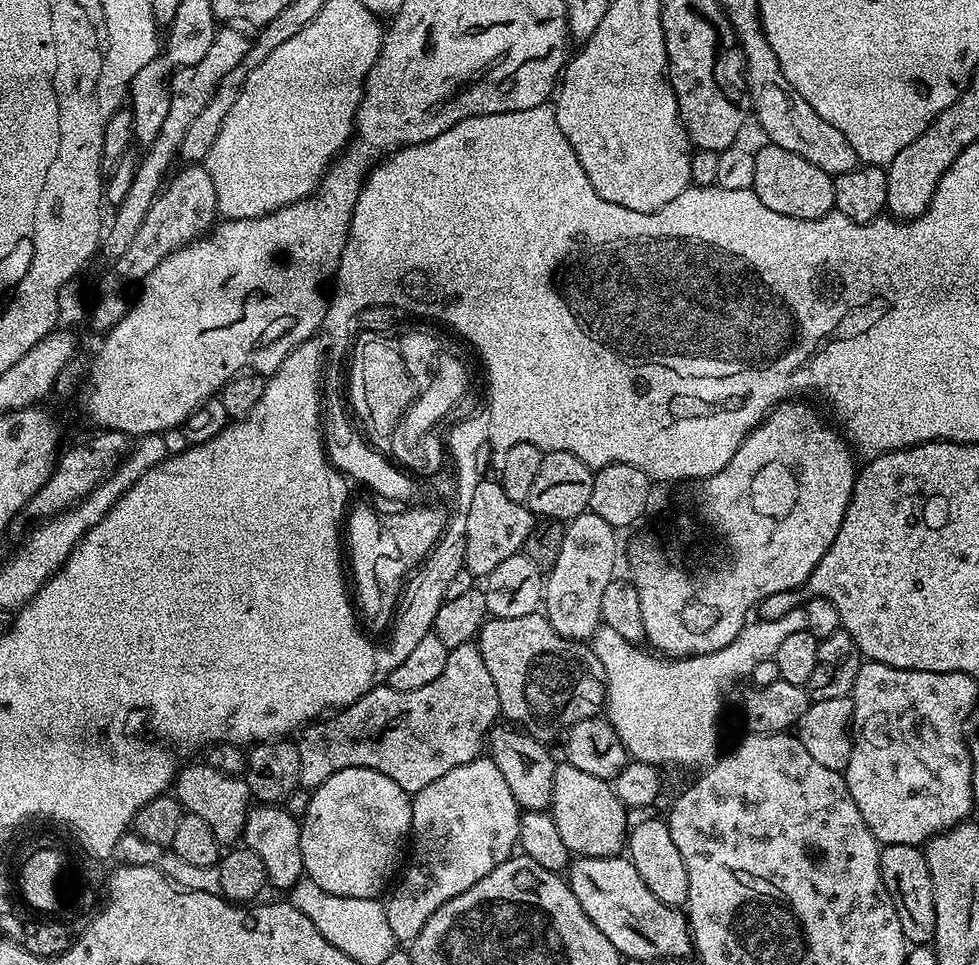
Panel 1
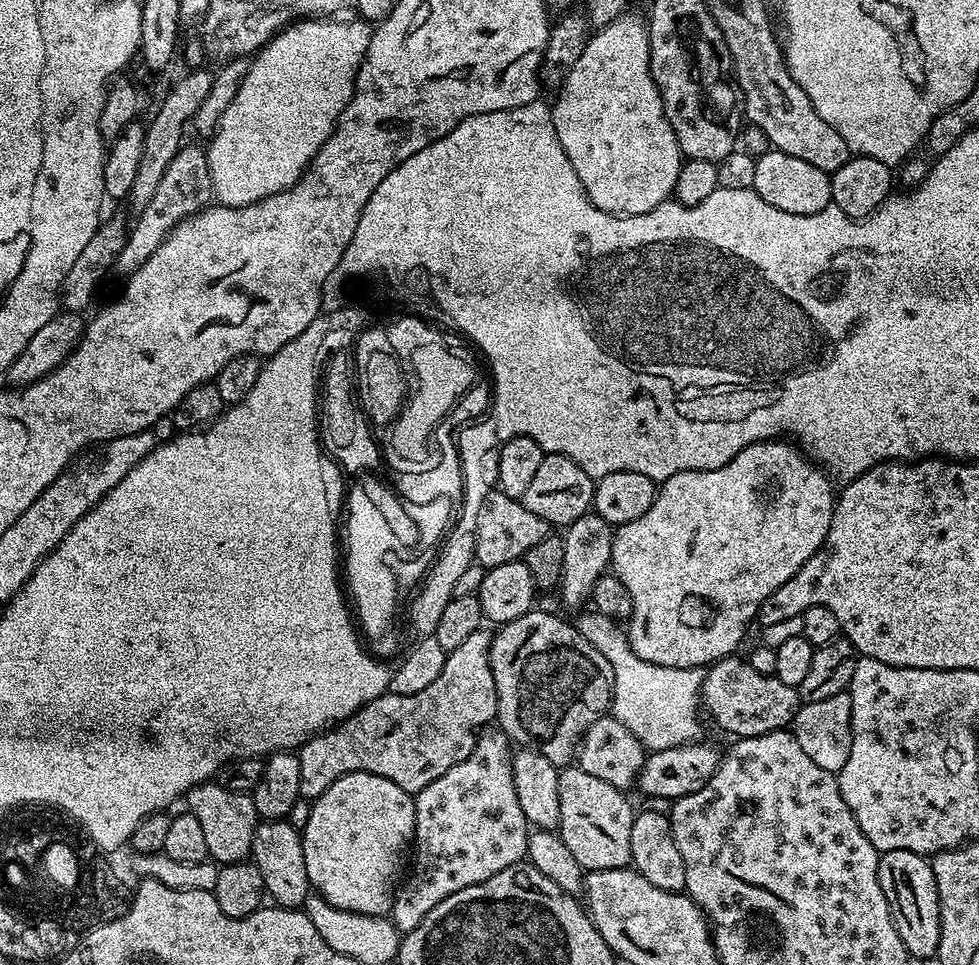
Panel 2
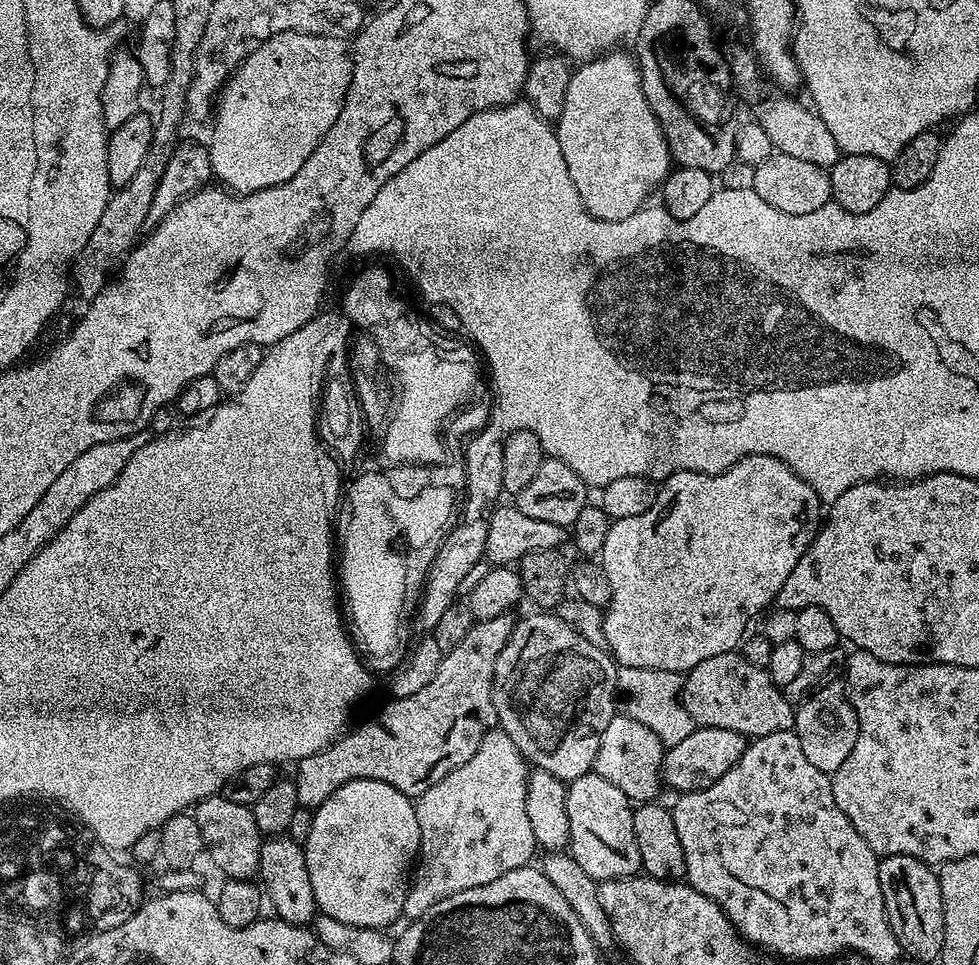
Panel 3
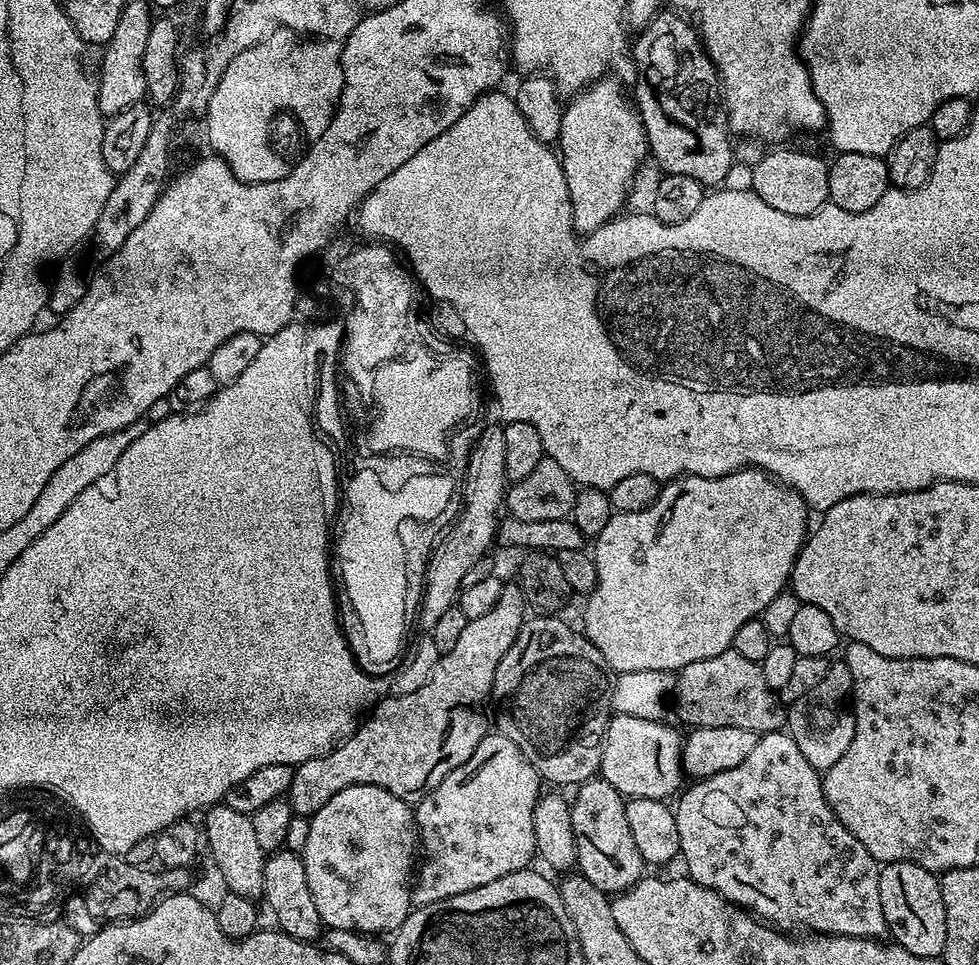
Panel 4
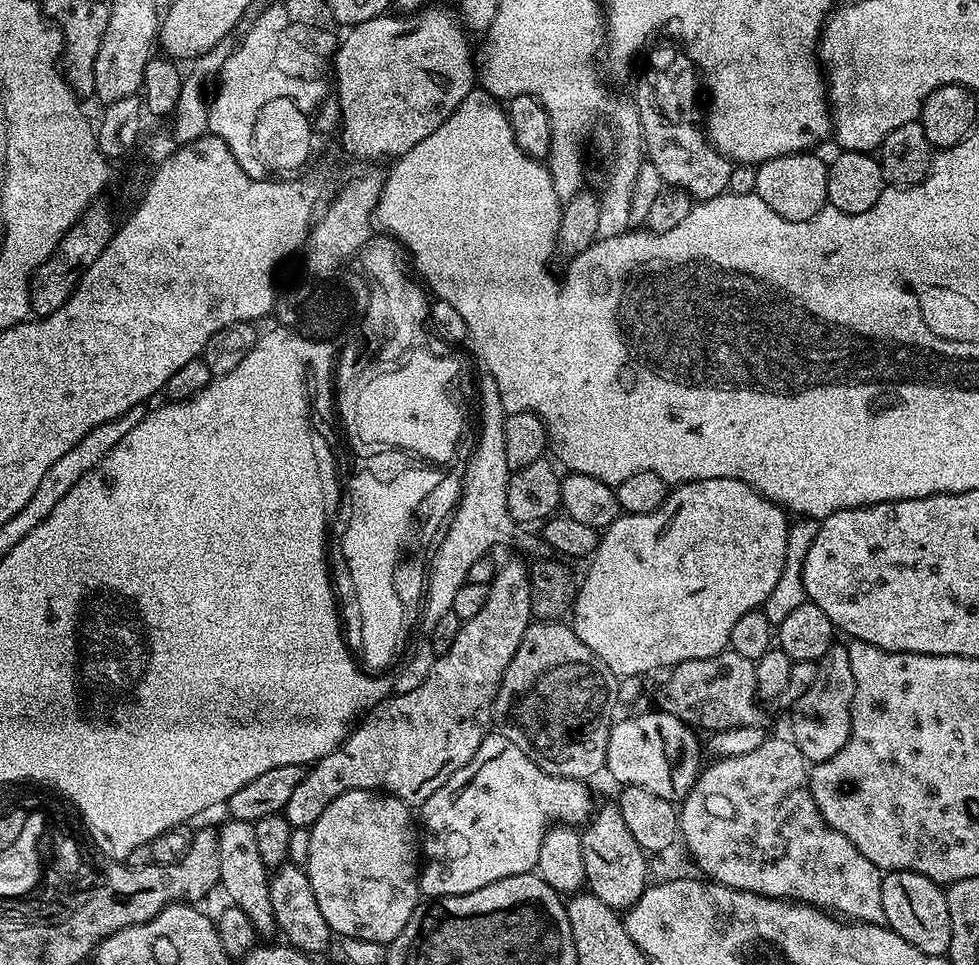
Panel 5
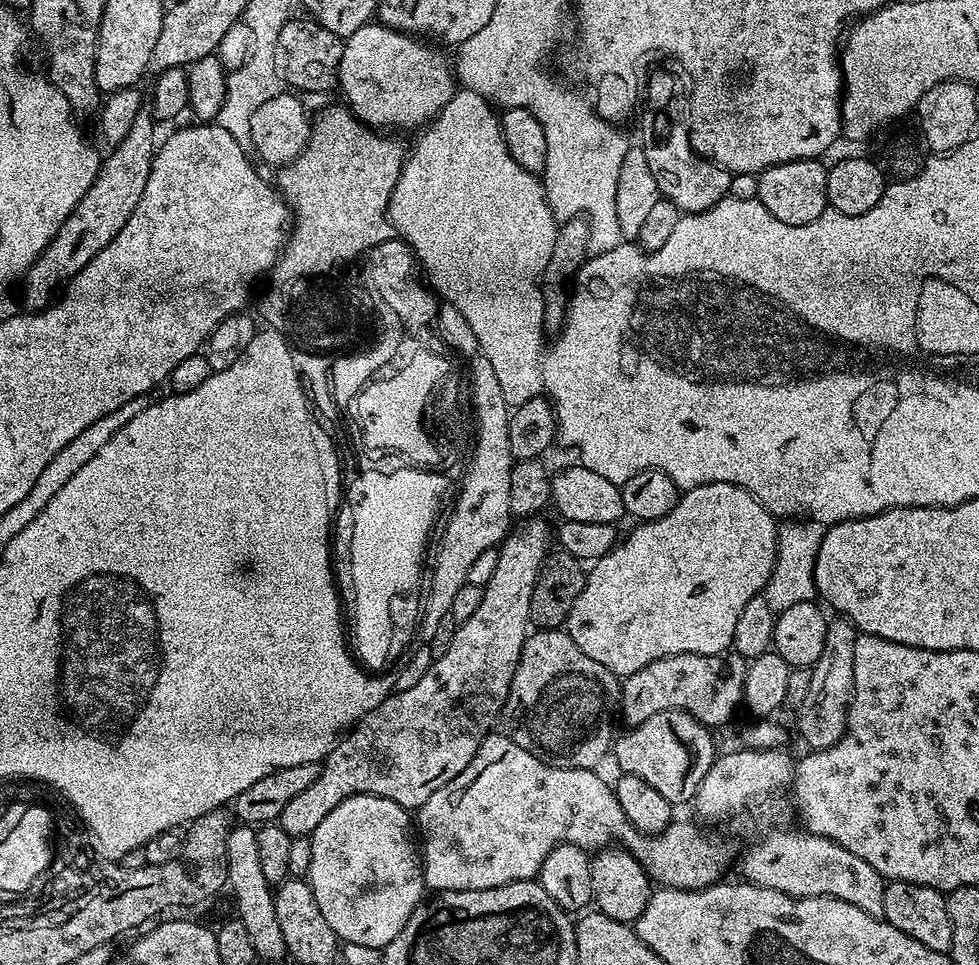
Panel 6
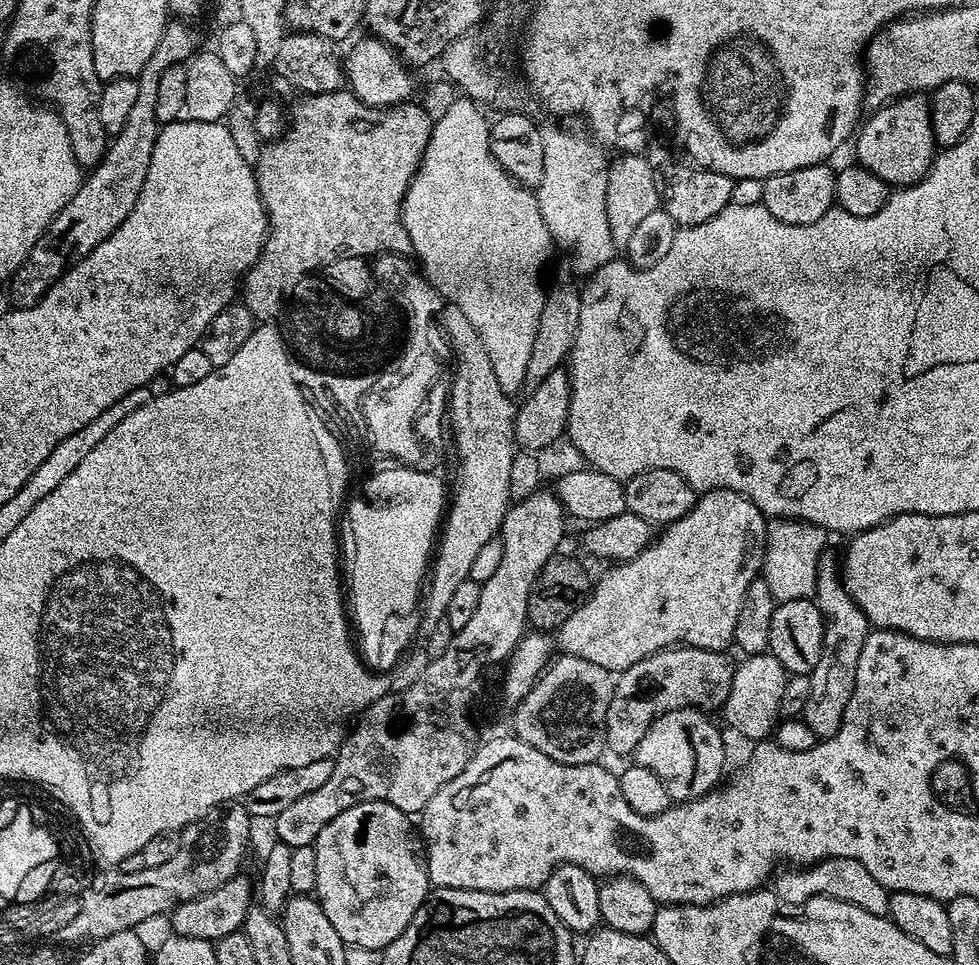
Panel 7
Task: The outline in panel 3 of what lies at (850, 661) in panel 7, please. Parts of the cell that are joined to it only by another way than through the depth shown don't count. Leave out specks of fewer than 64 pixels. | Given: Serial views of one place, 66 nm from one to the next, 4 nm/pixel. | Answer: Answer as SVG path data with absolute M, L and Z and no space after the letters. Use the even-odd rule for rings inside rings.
M837 678L816 689L811 696L799 701L796 708L794 731L798 742L802 742L802 751L810 758L813 766L829 774L836 772L846 758L850 758L850 750L854 750L854 742L858 742L858 714L854 710L851 699L846 695L846 684Z

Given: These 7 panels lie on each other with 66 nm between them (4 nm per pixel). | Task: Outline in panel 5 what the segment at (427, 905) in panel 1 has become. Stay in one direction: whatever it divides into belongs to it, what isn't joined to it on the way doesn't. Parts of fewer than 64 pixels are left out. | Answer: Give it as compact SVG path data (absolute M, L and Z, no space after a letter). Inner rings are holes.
M493 731L484 739L482 746L478 746L474 758L470 758L470 762L466 762L466 766L462 766L462 770L455 772L445 784L438 786L438 790L434 790L434 794L430 794L430 798L426 798L424 804L419 805L418 816L420 812L421 818L424 819L424 828L422 824L422 852L426 857L426 863L423 865L420 874L421 893L428 898L470 894L474 890L482 890L482 886L490 886L490 882L498 882L502 878L510 878L514 874L532 872L538 862L538 850L542 846L542 838L547 834L549 828L555 824L583 826L592 819L594 803L592 804L592 792L588 787L589 785L582 780L571 780L554 774L546 774L546 770L542 770L537 764L530 762L530 758L526 758L526 754L522 754L522 750L518 750L518 746L514 746L514 742L510 742L510 738L506 738L500 732Z

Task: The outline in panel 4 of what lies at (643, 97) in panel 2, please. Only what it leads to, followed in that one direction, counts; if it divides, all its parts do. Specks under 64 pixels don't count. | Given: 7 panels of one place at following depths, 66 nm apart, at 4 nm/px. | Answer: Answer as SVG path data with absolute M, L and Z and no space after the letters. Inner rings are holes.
M601 78L580 89L567 101L560 127L558 156L564 166L564 177L572 203L572 223L581 233L587 234L594 226L608 223L621 211L624 199L632 188L632 179L640 168L640 159L649 155L648 138L644 133L644 123L636 111L633 101L620 93L616 80Z

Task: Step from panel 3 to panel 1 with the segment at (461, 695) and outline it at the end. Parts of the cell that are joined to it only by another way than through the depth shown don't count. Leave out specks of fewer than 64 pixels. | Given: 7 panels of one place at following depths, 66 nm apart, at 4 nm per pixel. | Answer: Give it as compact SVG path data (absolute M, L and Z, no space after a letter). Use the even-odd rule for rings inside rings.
M475 643L463 644L449 651L442 674L419 690L394 690L377 686L353 704L307 725L295 741L298 759L302 762L300 787L311 790L322 786L322 782L338 774L338 770L369 768L378 770L378 774L386 774L386 778L394 778L394 782L398 782L398 786L402 786L402 790L409 794L418 793L430 786L430 782L481 755L486 748L486 737L499 716L498 690L494 686L494 678L490 678L490 670L486 670L486 662L482 662L480 649Z

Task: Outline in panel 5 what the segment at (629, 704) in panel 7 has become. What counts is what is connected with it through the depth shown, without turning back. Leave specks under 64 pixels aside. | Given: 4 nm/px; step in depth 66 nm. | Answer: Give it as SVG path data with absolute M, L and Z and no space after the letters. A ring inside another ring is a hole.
M725 650L710 658L682 662L671 669L667 676L668 681L660 688L659 707L663 711L672 712L689 726L695 726L697 729L705 728L705 733L711 734L725 732L738 726L754 726L765 723L764 712L760 709L762 700L756 690L756 665L750 658L742 658L742 654Z

